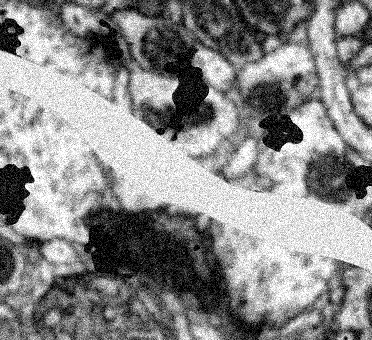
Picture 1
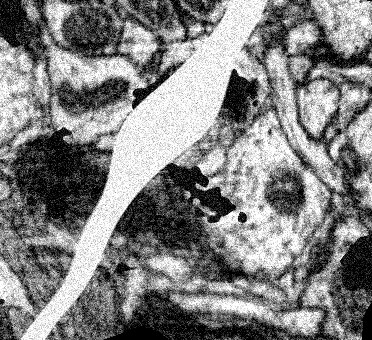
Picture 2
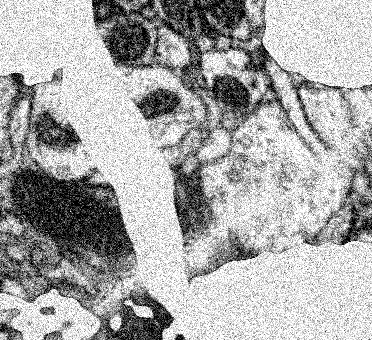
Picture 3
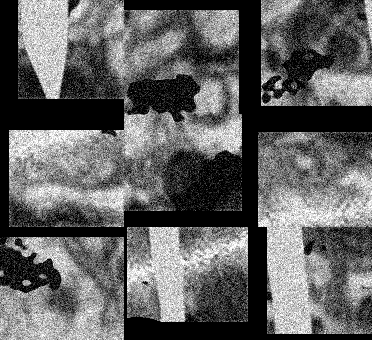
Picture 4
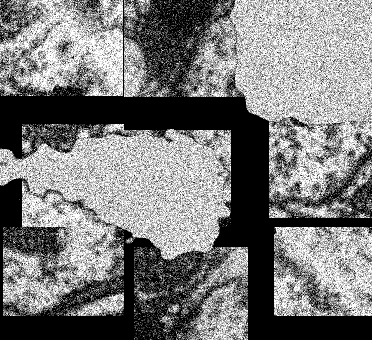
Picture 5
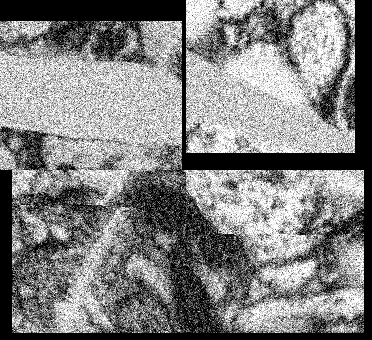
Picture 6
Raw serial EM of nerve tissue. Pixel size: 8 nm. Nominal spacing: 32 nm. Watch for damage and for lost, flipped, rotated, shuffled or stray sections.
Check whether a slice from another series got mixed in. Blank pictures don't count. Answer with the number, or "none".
5

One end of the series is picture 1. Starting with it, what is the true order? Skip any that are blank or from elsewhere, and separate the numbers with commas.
1, 2, 3, 4, 6

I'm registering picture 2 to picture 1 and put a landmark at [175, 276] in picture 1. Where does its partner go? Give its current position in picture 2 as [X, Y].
[130, 220]

